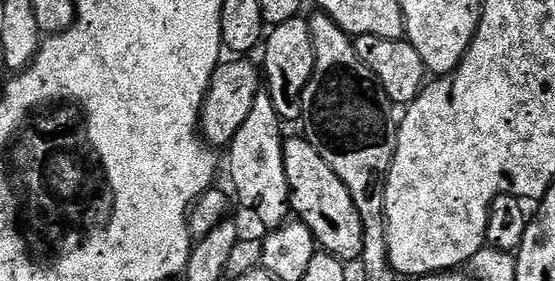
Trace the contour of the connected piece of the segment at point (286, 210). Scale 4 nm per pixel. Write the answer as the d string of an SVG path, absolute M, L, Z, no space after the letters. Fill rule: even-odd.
M263 90L255 98L251 114L247 114L243 126L239 126L239 134L235 134L235 138L227 145L232 195L236 203L238 200L243 207L250 208L257 215L258 222L265 230L281 227L291 216L287 170L283 170L285 140L281 136L281 127L283 121L275 110L275 102L271 102L268 91Z

